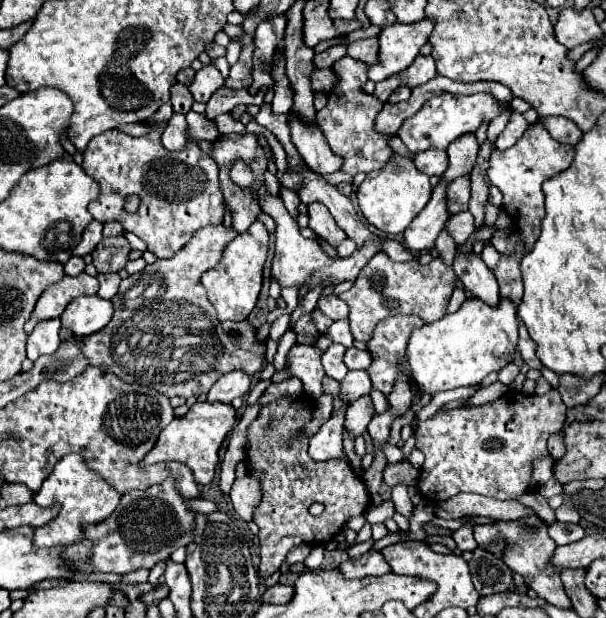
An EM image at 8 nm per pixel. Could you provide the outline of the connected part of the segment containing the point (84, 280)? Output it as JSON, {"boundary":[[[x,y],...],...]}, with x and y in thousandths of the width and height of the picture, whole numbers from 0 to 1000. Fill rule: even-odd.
{"boundary":[[[132,442],[125,448],[106,445],[92,461],[83,461],[66,477],[66,484],[53,503],[53,513],[40,526],[43,542],[53,539],[59,523],[66,523],[73,516],[99,513],[119,484],[125,484],[132,477],[155,477],[155,474],[162,474],[162,451],[158,448],[149,448],[145,442]]]}

